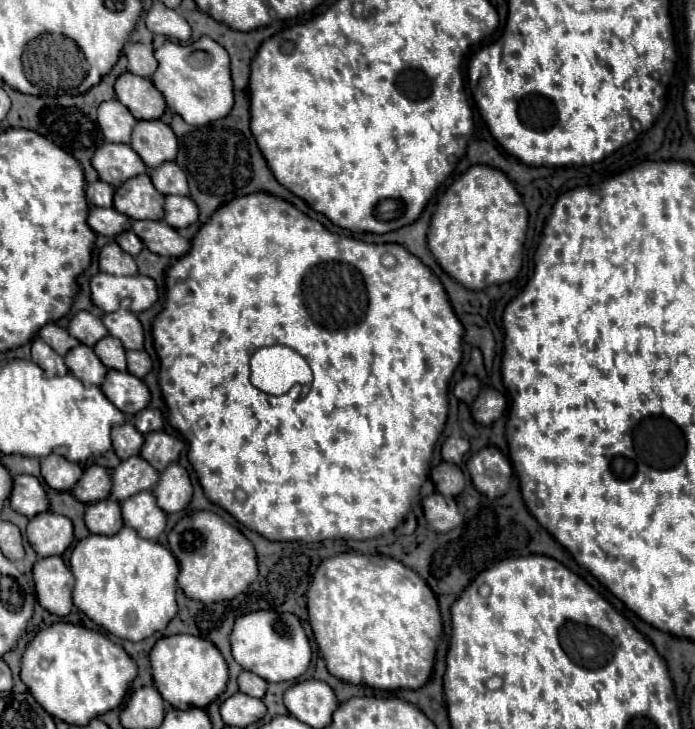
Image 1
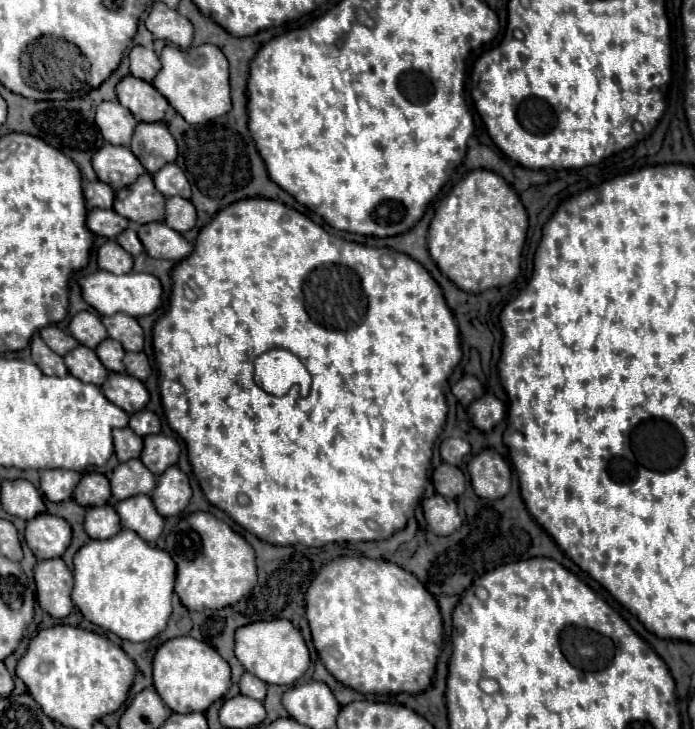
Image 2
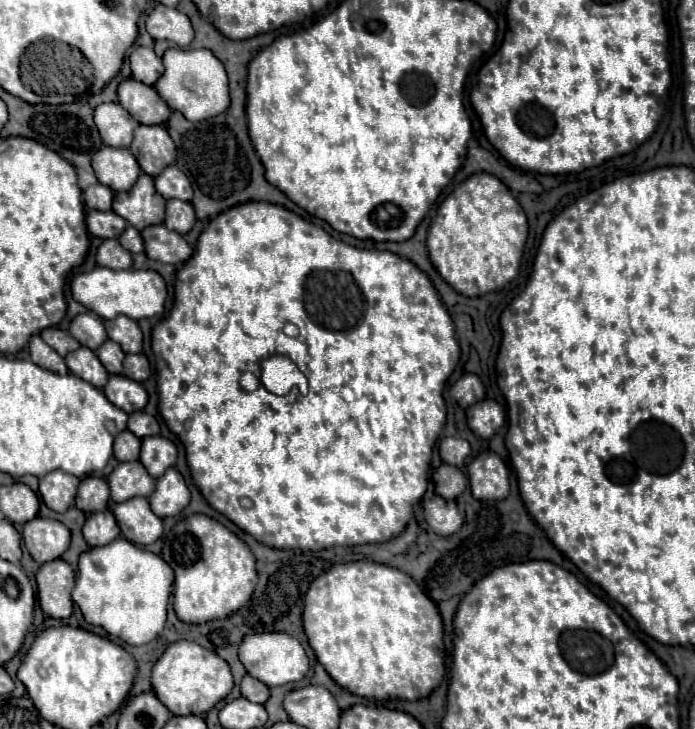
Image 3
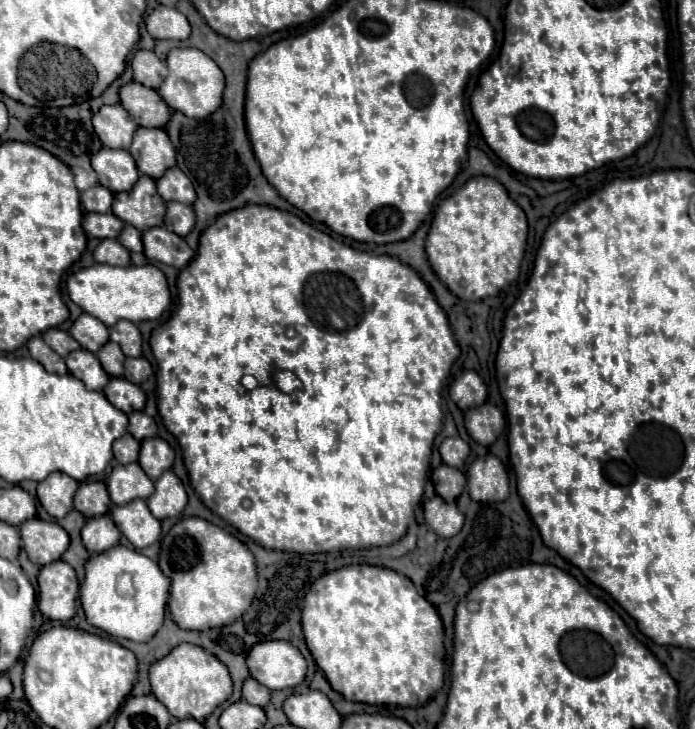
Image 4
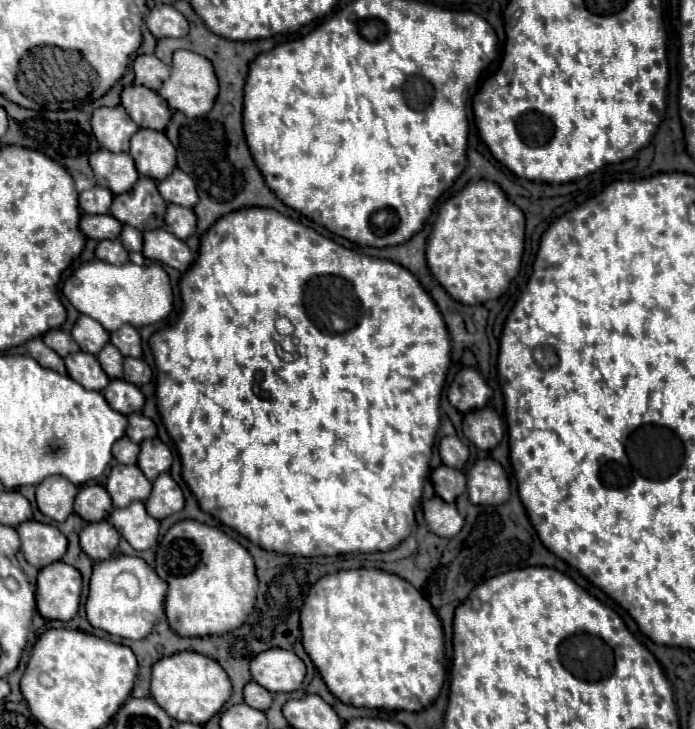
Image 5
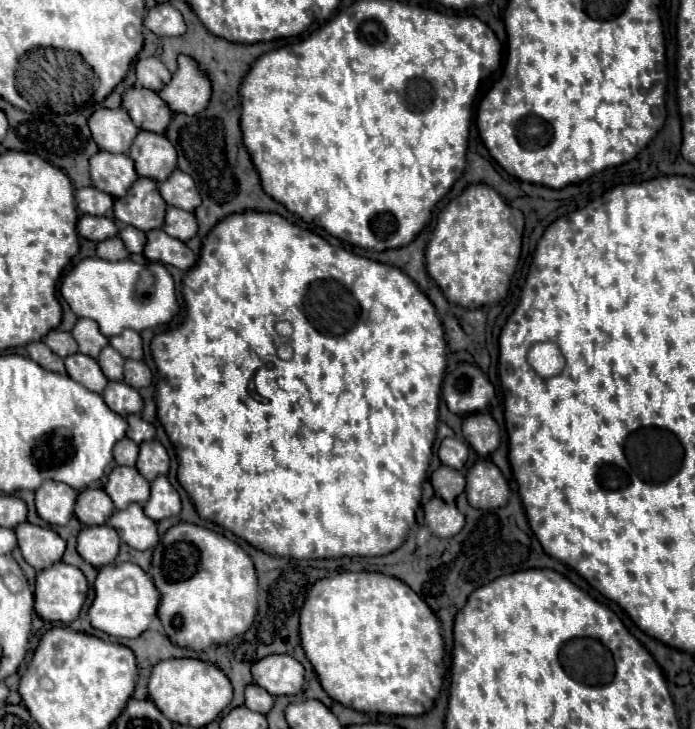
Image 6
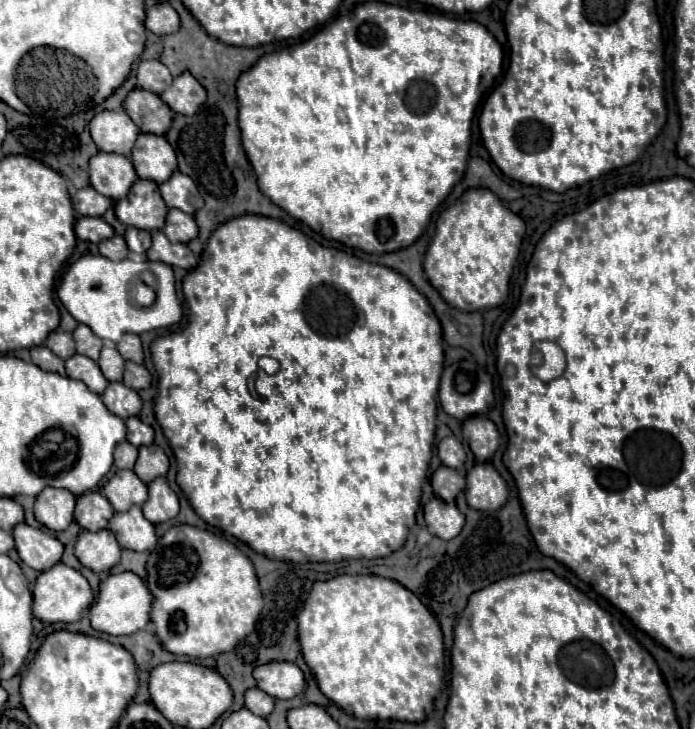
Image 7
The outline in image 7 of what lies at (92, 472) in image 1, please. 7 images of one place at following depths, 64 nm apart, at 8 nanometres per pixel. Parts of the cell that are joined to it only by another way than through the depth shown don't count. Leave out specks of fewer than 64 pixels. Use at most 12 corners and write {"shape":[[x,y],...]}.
{"shape":[[90,490],[78,496],[74,520],[102,530],[114,514],[108,498]]}

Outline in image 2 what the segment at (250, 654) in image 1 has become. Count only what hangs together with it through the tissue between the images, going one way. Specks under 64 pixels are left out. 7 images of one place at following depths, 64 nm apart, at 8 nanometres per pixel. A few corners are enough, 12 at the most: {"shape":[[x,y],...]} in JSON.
{"shape":[[290,620],[236,630],[236,658],[268,684],[308,670],[308,646]]}

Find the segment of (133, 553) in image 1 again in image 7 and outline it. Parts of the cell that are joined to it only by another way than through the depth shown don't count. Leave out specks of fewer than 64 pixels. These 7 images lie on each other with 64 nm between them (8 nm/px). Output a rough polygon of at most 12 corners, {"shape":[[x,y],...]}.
{"shape":[[132,570],[108,574],[92,628],[134,634],[150,622],[150,590]]}

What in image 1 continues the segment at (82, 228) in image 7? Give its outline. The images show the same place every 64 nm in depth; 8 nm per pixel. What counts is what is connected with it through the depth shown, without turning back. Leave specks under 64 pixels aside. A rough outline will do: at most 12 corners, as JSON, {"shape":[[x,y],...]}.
{"shape":[[94,206],[88,226],[114,238],[130,230],[126,214]]}

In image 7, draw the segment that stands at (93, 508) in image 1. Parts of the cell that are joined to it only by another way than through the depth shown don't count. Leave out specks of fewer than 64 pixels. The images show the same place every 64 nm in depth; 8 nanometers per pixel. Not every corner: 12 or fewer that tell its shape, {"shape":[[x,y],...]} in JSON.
{"shape":[[82,530],[76,556],[100,574],[120,562],[112,530]]}

